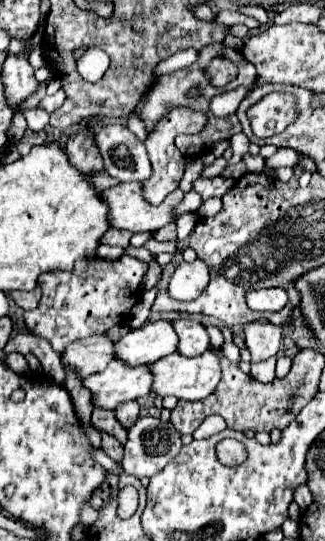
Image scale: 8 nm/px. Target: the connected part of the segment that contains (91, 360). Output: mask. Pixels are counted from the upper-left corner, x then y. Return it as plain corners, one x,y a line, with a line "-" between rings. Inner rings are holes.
104,334
72,342
60,356
62,366
72,370
80,378
102,372
112,358
114,358
114,342
110,342

